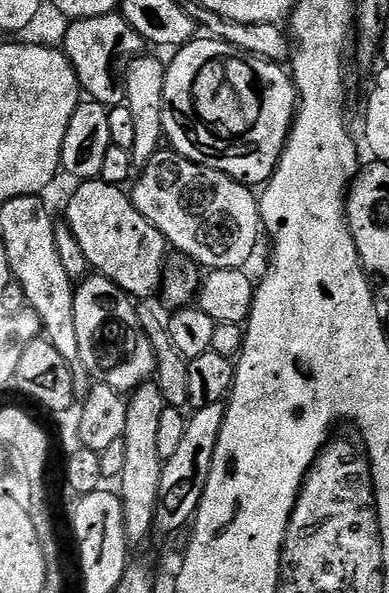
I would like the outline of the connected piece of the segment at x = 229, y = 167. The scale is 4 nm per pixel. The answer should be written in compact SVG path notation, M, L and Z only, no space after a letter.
M195 37L183 47L177 48L173 55L174 60L169 60L166 80L164 81L164 121L162 122L162 129L165 142L188 161L196 161L208 169L216 169L220 173L232 177L238 183L243 183L246 187L258 189L269 184L270 178L274 175L274 170L278 168L278 163L282 160L282 150L286 147L286 140L290 138L290 128L293 127L294 117L298 113L298 89L294 86L291 72L283 64L256 57L253 50L250 49L241 51L240 48L233 47L232 44L225 43L222 39Z

